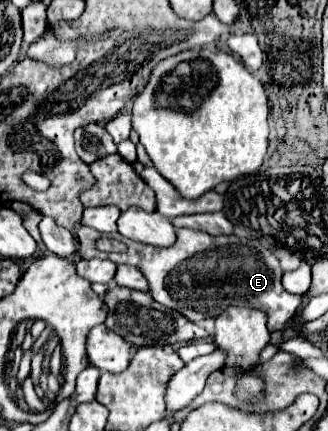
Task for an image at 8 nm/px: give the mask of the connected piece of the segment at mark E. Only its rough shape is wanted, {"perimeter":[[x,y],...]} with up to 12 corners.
{"perimeter":[[80,225],[76,259],[138,267],[150,295],[198,323],[226,307],[282,331],[302,295],[258,239],[176,229],[168,249],[102,253]]}

